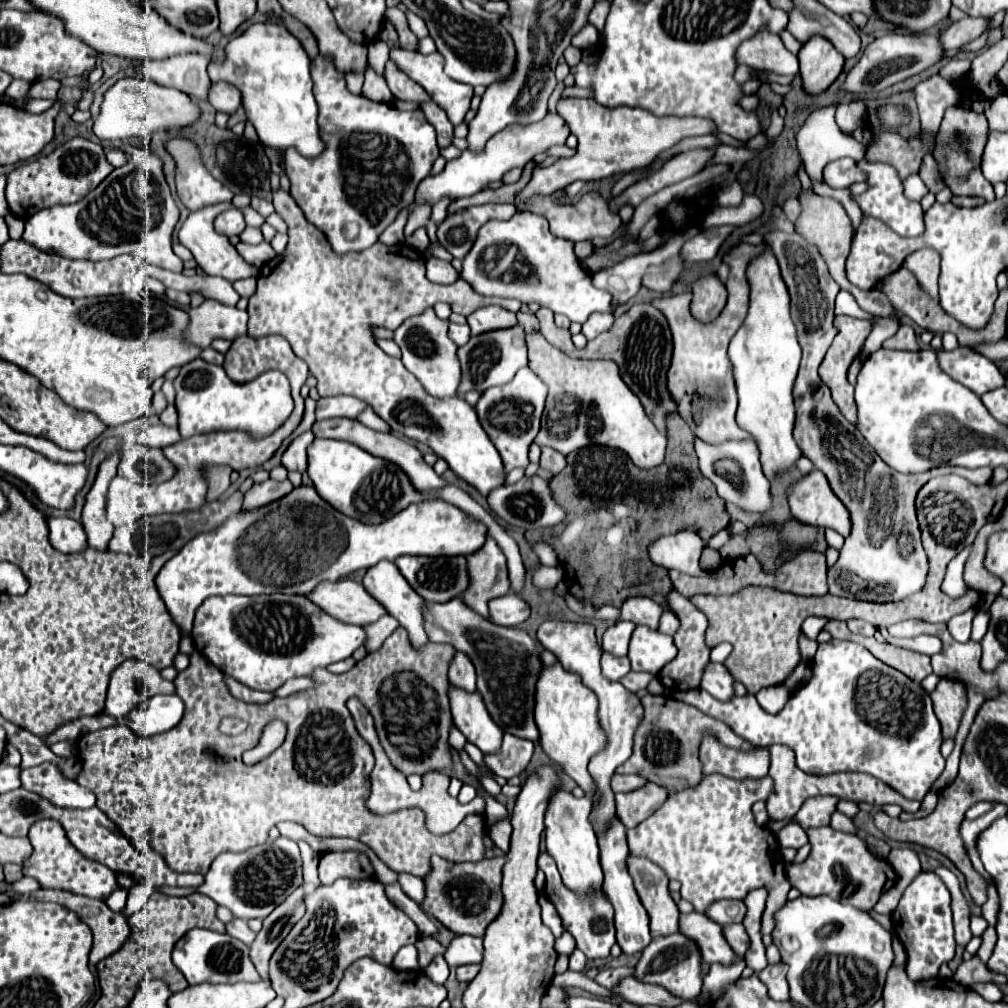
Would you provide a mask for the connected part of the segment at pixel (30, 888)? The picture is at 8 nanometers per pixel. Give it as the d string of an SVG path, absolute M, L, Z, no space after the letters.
M23 876L21 880L17 880L17 882L13 882L13 884L9 884L15 892L23 892L23 894L29 894L29 892L35 892L35 890L41 890L41 886L39 886L39 882L33 878L29 878L29 876Z

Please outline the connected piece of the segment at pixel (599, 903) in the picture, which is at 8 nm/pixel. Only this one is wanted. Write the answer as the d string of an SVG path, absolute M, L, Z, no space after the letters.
M547 852L539 854L537 866L539 866L539 870L545 872L545 878L547 878L545 880L545 894L551 900L551 904L555 906L555 910L563 922L563 928L567 932L571 932L571 936L575 938L577 948L583 954L587 954L589 960L609 956L609 950L615 944L615 926L613 926L613 906L605 898L605 892L601 890L601 894L597 894L597 898L589 898L589 902L585 902L583 898L577 898L577 894L573 894L573 890L563 886L561 876L557 872L557 866Z

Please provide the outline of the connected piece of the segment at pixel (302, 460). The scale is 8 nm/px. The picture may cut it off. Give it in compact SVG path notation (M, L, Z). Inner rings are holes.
M305 432L301 436L297 436L289 448L285 450L283 458L281 458L281 464L287 468L287 470L297 470L297 472L305 472L307 470L307 446L313 442L313 432Z

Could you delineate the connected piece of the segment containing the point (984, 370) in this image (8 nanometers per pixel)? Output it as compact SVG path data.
M963 346L951 352L937 350L937 362L945 374L967 386L977 396L1001 388L1005 384L1003 374L991 360Z

